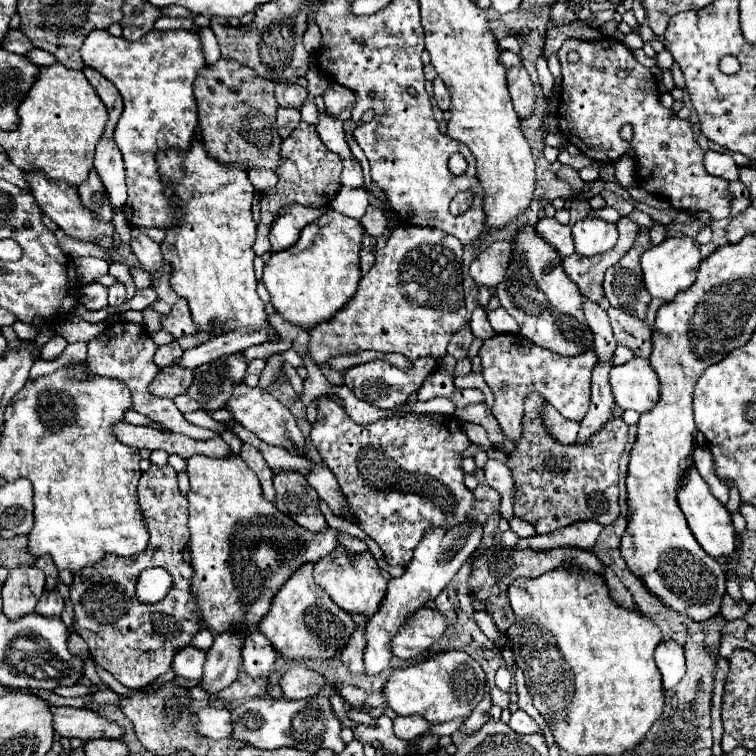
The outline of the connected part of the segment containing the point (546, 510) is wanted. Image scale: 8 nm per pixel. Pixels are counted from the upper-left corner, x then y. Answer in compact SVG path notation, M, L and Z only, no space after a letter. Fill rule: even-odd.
M530 396L528 408L524 412L524 436L516 442L516 454L508 456L508 468L512 470L512 478L516 484L516 496L514 496L514 514L526 522L530 522L538 534L548 534L554 530L560 530L564 526L570 526L580 520L594 520L602 526L608 526L618 516L618 460L624 452L624 444L628 438L628 426L622 418L616 418L606 424L600 434L596 434L584 448L578 444L564 446L550 438L546 430L542 428L540 420L540 404L544 398Z

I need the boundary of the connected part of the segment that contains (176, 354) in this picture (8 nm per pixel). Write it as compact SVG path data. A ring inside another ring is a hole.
M174 340L174 342L164 344L164 346L160 346L160 348L156 350L154 362L162 368L164 364L172 364L172 360L178 360L178 358L180 358L180 352L182 352L182 348L180 348L180 344Z

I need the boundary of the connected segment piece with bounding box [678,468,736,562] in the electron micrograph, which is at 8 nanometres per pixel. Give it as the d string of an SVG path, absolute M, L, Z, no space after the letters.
M696 468L688 470L686 482L682 484L682 488L678 490L678 504L688 520L688 526L692 530L692 534L696 536L698 544L704 548L704 552L716 560L726 560L734 550L736 550L736 530L732 526L732 518L728 514L728 510L718 504L718 500L710 494L706 482L700 478Z

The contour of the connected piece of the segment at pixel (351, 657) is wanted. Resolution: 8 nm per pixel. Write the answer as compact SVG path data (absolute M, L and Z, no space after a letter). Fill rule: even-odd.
M352 616L354 624L356 624L356 632L352 634L352 640L348 640L348 648L344 648L340 660L342 664L352 672L352 674L362 674L364 666L362 666L362 650L364 650L364 624L368 620L364 620L364 616Z

